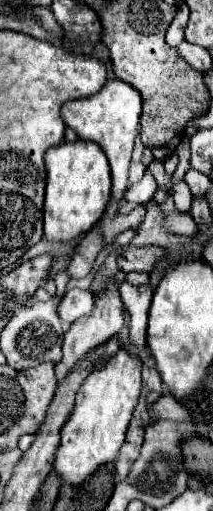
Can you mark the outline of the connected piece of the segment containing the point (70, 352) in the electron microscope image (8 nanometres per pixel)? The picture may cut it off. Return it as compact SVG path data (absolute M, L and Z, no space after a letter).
M118 283L112 285L110 289L106 289L102 295L96 297L96 303L94 303L94 311L88 319L80 319L76 323L72 323L72 327L64 333L64 343L62 343L62 361L56 365L58 369L58 381L64 379L66 373L70 373L90 351L98 349L100 345L104 345L106 341L110 341L116 333L120 333L122 325L124 325L124 305L122 305L122 299L118 295Z

